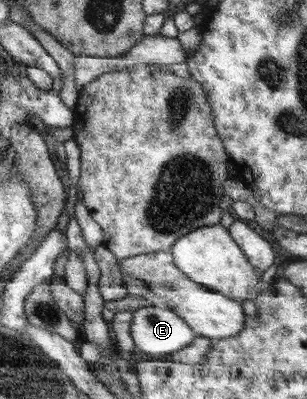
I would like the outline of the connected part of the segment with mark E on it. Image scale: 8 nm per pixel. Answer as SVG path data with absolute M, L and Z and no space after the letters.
M155 302L132 311L130 334L135 346L152 359L188 347L196 333L174 310Z

